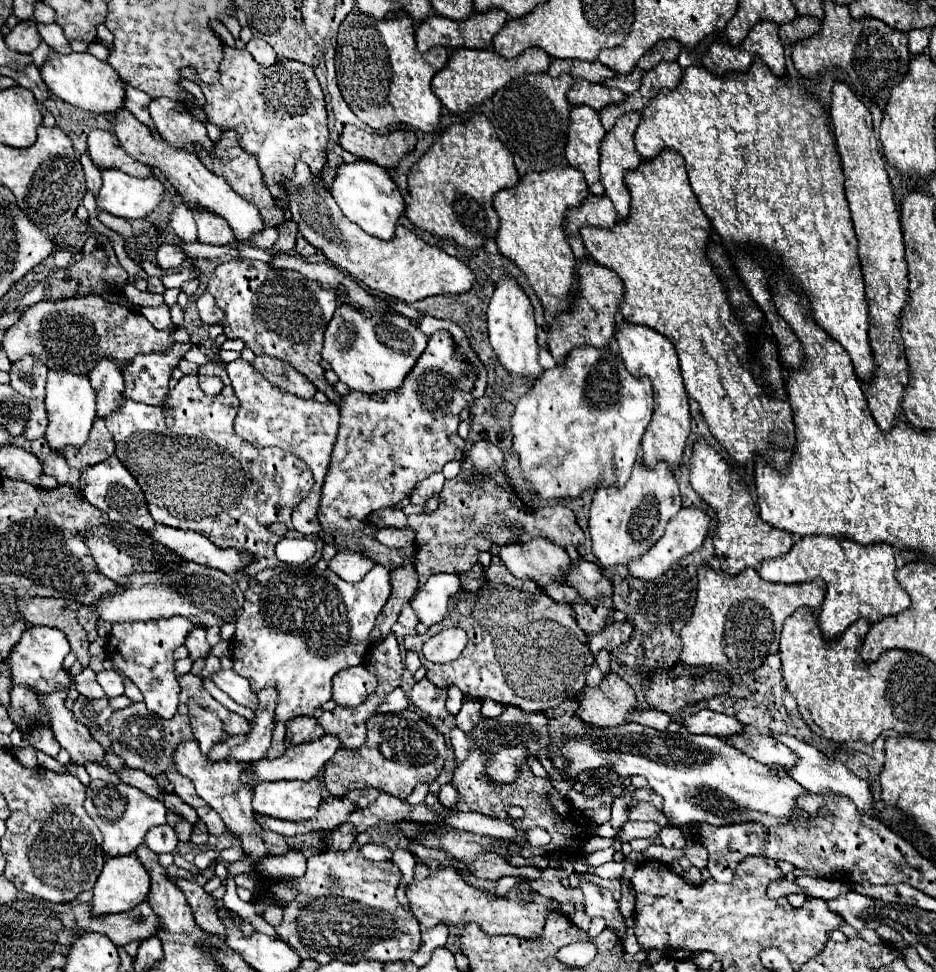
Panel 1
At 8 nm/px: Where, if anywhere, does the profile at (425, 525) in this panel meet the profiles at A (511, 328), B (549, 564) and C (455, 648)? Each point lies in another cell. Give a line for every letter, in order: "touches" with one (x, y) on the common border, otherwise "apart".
A: apart
B: touches (531, 539)
C: apart

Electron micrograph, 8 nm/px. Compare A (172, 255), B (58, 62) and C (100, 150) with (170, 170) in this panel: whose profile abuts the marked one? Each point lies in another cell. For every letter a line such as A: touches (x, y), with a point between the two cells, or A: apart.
A: apart
B: touches (118, 111)
C: touches (127, 152)

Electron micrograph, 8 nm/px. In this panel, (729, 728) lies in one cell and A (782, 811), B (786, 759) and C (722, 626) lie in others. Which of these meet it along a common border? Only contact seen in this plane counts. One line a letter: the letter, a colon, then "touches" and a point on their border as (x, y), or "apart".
A: touches (703, 734)
B: touches (735, 734)
C: apart

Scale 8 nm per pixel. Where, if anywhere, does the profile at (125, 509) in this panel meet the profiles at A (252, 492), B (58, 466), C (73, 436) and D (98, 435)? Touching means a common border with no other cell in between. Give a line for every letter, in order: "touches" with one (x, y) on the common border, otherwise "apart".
A: touches (137, 485)
B: touches (78, 481)
C: apart
D: touches (98, 463)

